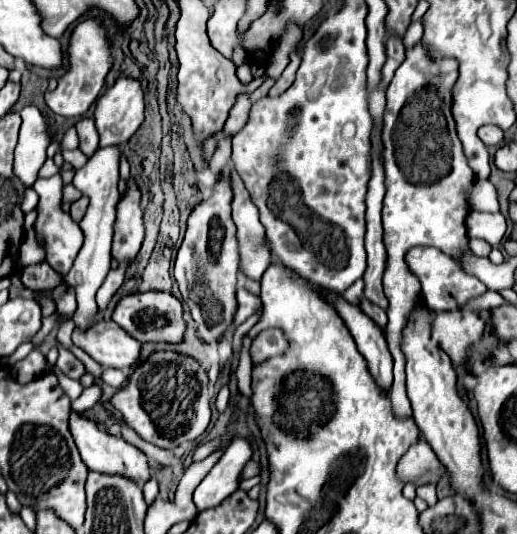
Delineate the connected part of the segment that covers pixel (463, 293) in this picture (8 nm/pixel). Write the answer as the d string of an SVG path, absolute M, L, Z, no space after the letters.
M418 246L412 248L406 254L408 270L420 280L422 284L422 298L430 310L454 310L466 304L468 298L478 296L484 292L484 284L478 278L472 278L470 274L464 274L459 264L448 257L438 248L430 246Z

